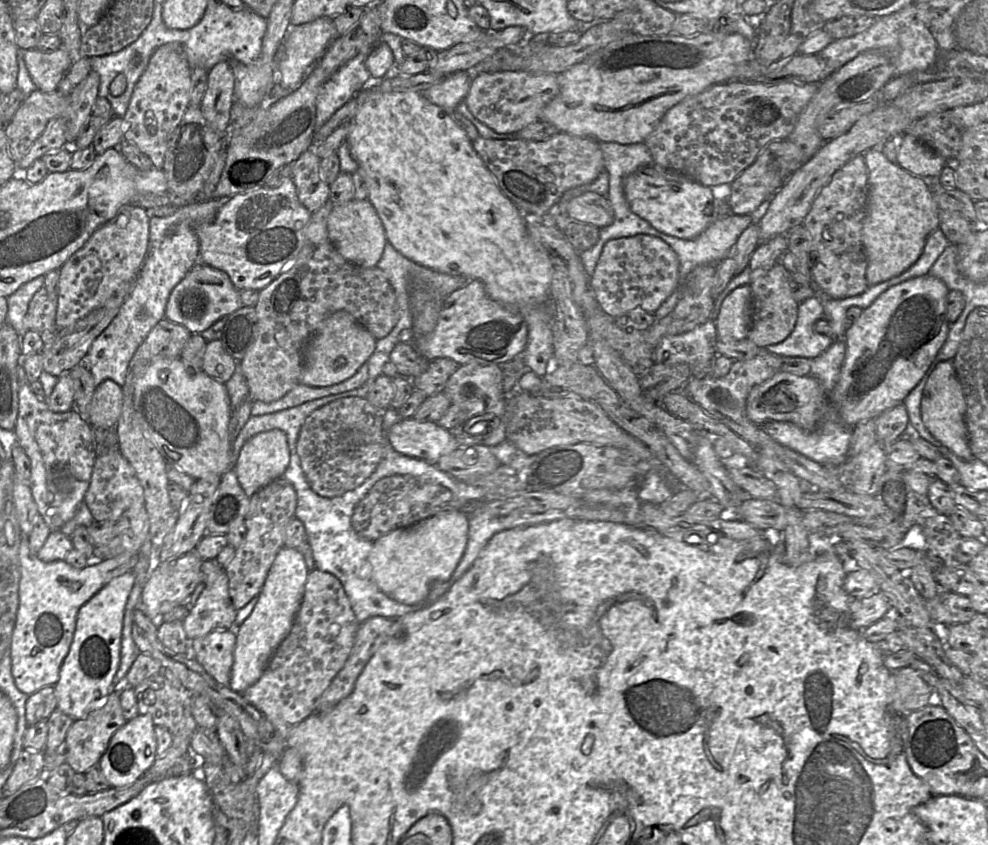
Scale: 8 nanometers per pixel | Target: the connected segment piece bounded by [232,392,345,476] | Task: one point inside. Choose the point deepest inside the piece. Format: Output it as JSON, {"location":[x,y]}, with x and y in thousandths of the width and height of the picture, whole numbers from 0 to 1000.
{"location":[294,498]}

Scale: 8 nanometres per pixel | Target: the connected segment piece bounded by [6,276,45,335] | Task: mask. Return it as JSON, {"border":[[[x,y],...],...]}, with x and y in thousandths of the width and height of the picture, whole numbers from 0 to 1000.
{"border":[[[39,327],[27,334],[7,351],[7,382],[11,385],[19,396],[28,392],[24,385],[28,361],[34,348],[44,340],[45,331],[46,327]]]}

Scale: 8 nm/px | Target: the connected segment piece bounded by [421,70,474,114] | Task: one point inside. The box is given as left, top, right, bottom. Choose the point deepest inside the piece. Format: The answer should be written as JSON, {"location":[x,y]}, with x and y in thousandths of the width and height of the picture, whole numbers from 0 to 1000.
{"location":[455,109]}

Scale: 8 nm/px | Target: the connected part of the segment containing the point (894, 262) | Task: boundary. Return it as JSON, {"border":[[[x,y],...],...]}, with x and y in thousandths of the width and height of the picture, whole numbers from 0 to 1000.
{"border":[[[891,178],[874,181],[879,200],[878,246],[872,269],[872,290],[878,304],[877,330],[880,338],[900,331],[917,321],[932,303],[938,280],[950,270],[949,241],[943,226],[943,213],[936,213],[902,192]]]}

